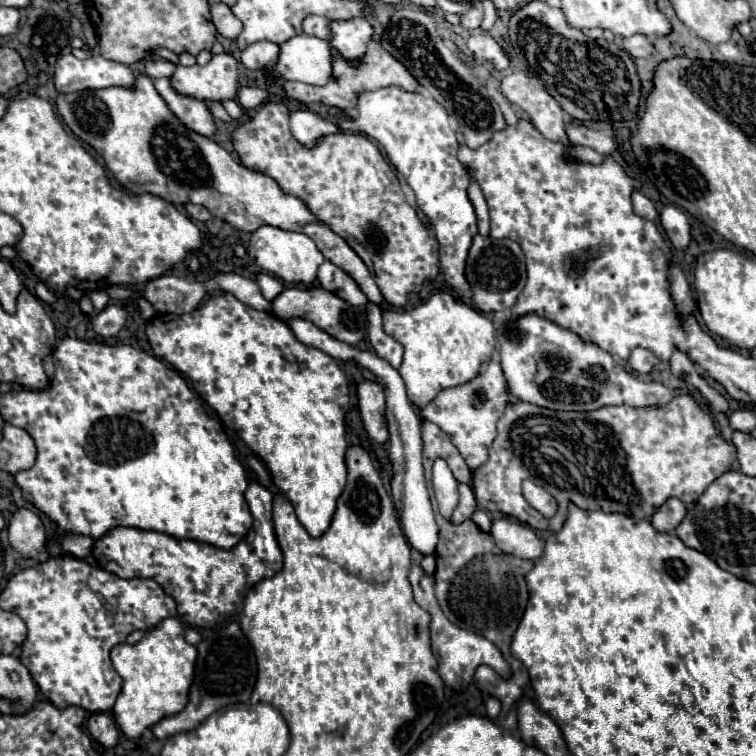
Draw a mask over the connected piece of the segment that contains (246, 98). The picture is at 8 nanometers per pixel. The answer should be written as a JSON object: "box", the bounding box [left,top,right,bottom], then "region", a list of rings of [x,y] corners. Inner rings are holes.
{"box":[240,88,266,108],"region":[[[242,88],[240,90],[240,104],[244,108],[254,108],[258,104],[262,104],[266,100],[266,92],[260,90],[260,88]]]}

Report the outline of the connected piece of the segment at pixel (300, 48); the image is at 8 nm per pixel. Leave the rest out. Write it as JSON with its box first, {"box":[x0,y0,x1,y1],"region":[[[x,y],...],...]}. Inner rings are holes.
{"box":[274,36,332,86],"region":[[[294,36],[280,46],[274,76],[324,86],[332,76],[332,46],[316,36]]]}

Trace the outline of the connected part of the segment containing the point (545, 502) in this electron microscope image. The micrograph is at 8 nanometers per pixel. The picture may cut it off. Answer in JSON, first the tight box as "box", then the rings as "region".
{"box":[522,480,556,518],"region":[[[524,480],[524,482],[522,482],[522,496],[524,496],[526,502],[528,502],[534,510],[538,510],[542,516],[550,518],[550,516],[556,514],[556,500],[554,500],[544,488],[536,486],[534,482],[530,482],[530,480]]]}

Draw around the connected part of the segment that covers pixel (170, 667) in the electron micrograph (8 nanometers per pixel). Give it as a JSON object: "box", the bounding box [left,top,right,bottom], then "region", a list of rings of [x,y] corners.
{"box":[110,618,196,738],"region":[[[166,618],[152,630],[144,632],[140,642],[136,644],[116,644],[110,652],[114,670],[122,678],[122,690],[116,698],[116,704],[112,708],[114,722],[128,738],[138,738],[146,728],[152,728],[156,722],[160,722],[166,716],[178,714],[186,702],[188,702],[188,688],[192,684],[194,676],[194,662],[196,662],[196,648],[184,640],[184,626],[178,618]]]}

